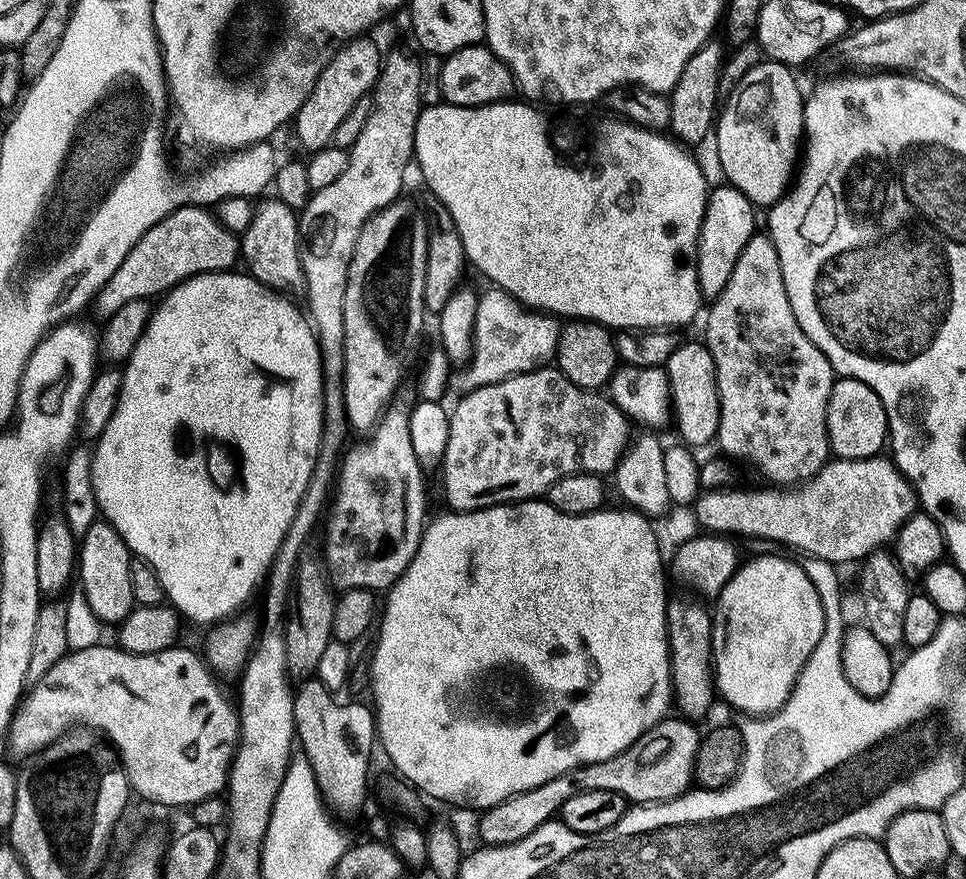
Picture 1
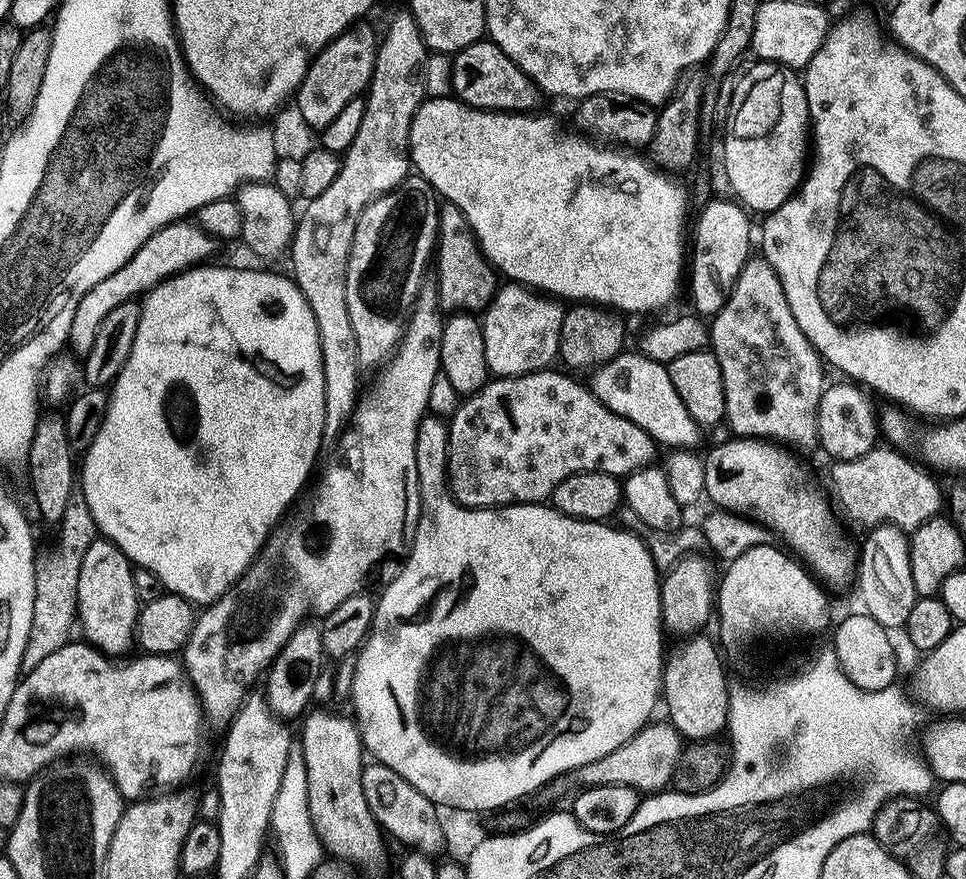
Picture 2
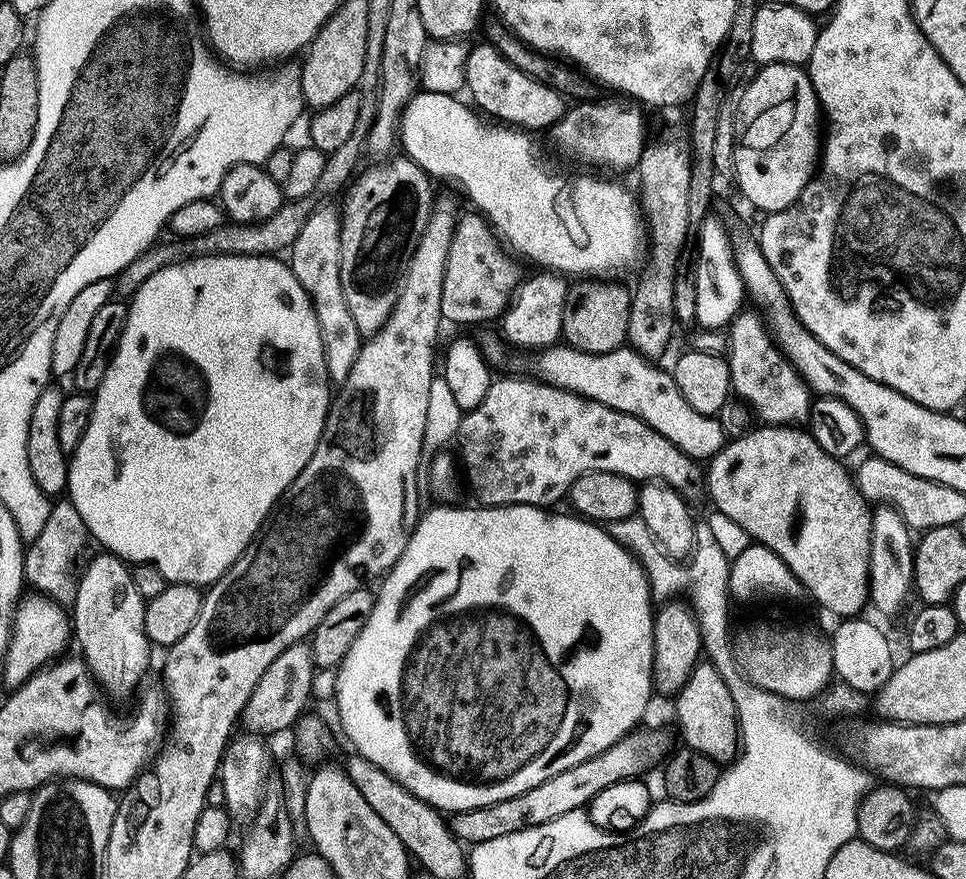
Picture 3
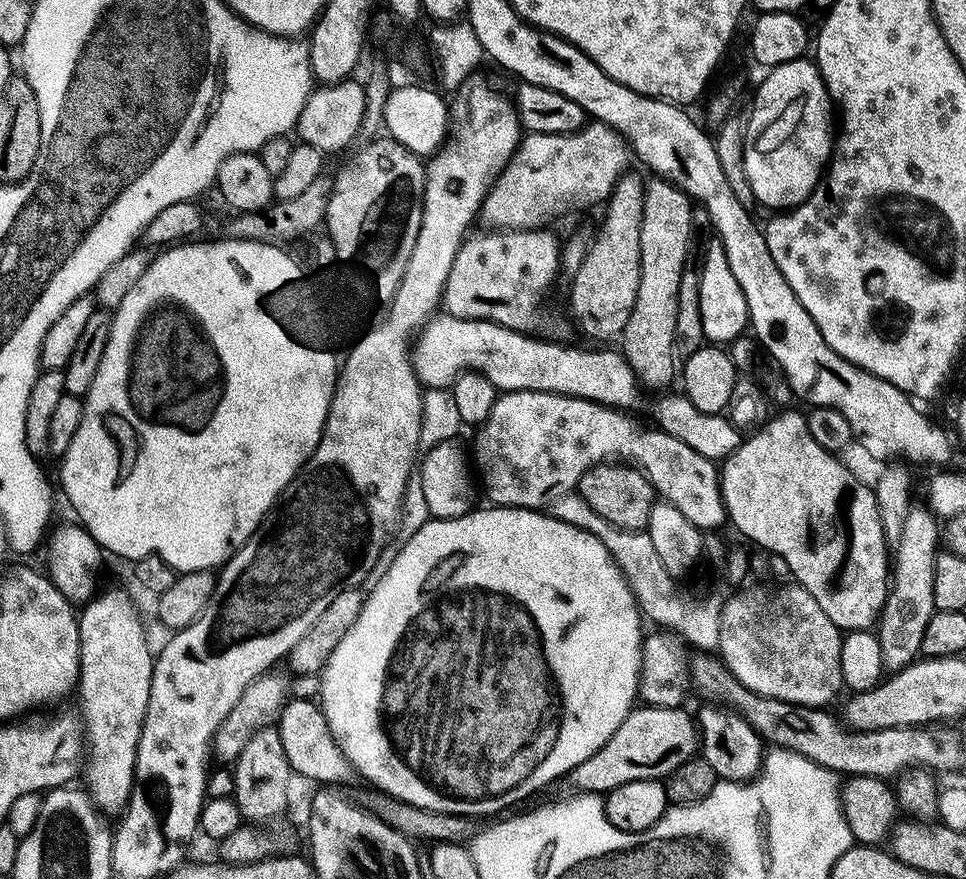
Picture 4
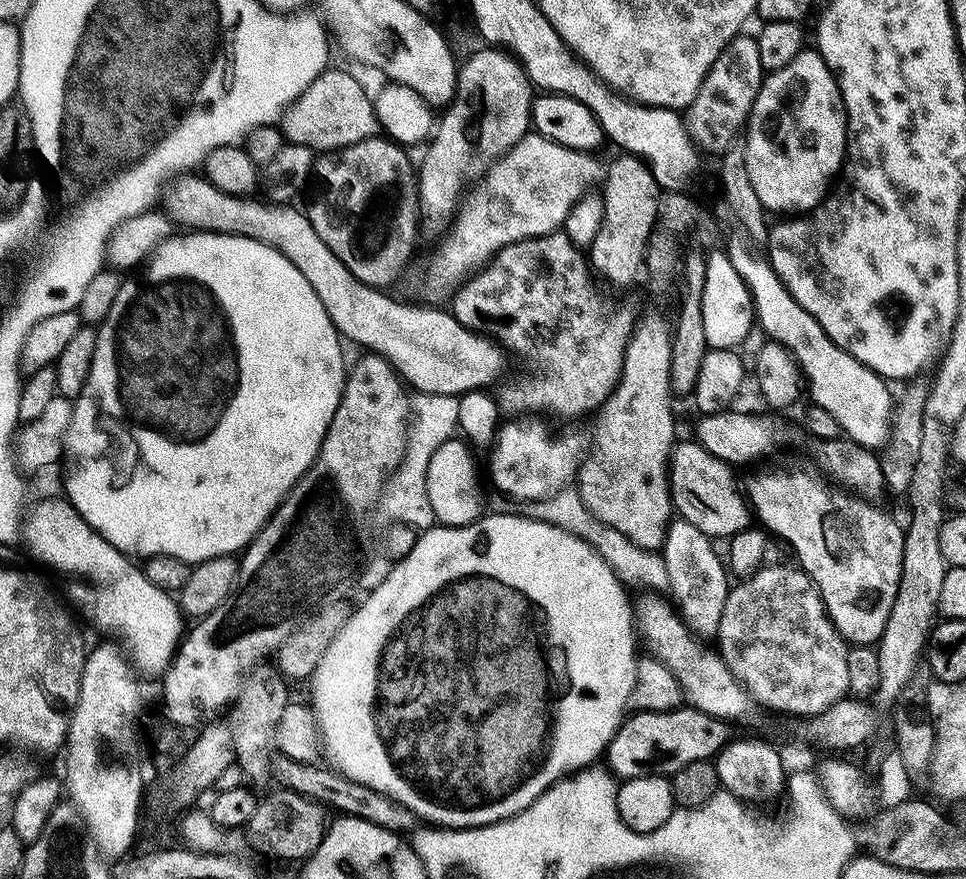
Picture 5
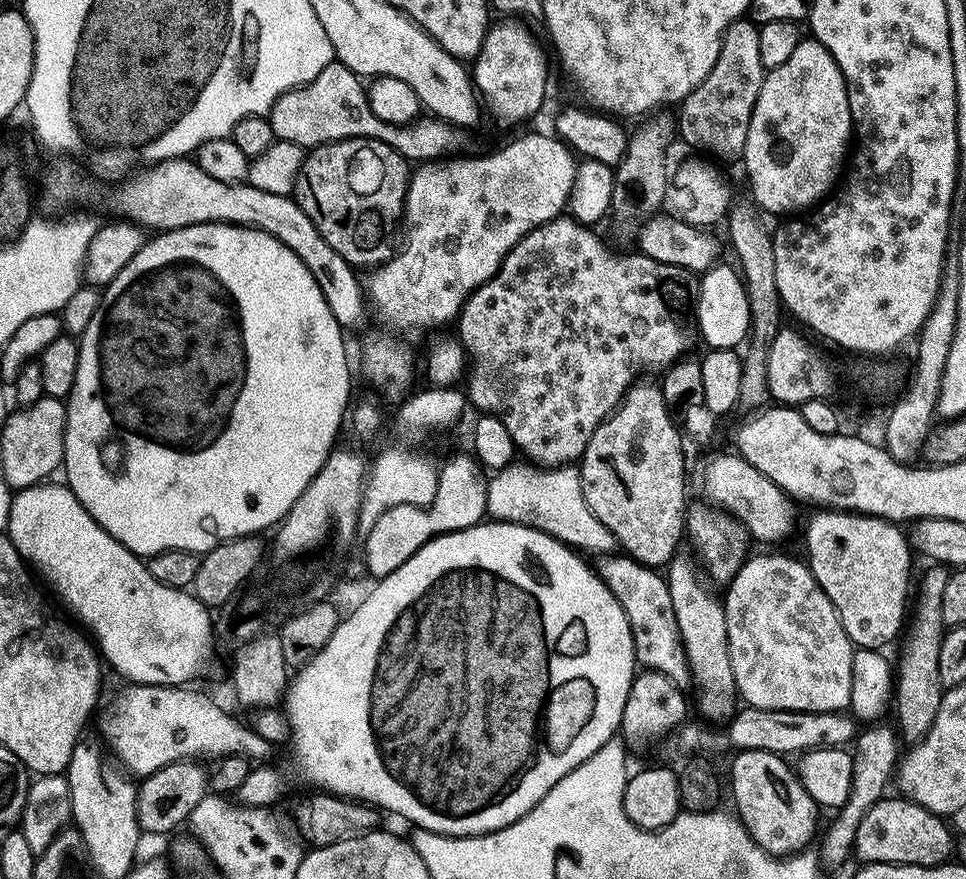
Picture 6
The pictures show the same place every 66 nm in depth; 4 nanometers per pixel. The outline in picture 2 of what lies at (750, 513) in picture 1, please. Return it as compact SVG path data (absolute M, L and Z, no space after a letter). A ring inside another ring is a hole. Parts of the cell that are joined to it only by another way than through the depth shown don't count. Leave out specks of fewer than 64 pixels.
M875 446L858 459L835 461L828 472L833 503L842 508L852 522L873 528L892 525L911 532L926 521L935 519L944 506L944 494L927 471L922 472L897 449Z

